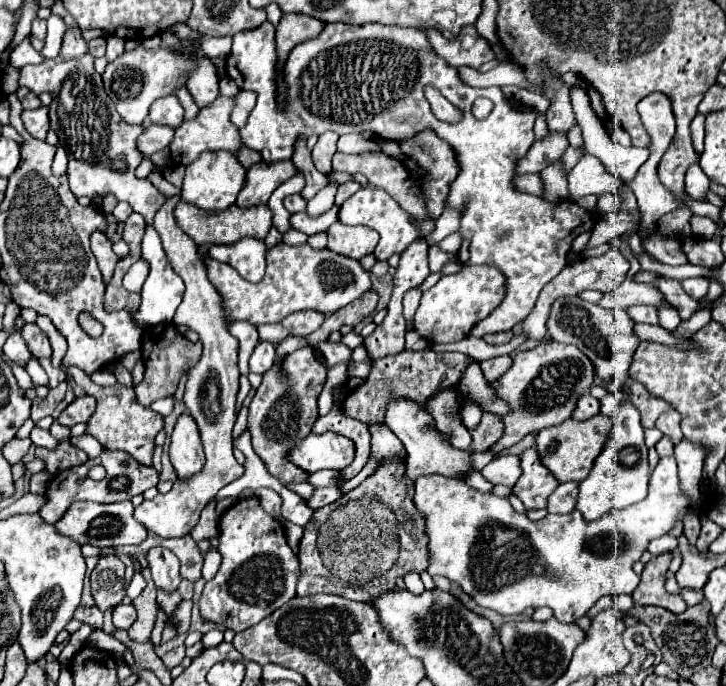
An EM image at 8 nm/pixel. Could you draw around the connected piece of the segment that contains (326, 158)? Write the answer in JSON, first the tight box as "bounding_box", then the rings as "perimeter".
{"bounding_box":[313,132,339,174],"perimeter":[[[325,132],[325,134],[319,136],[319,140],[317,140],[315,148],[313,148],[313,164],[323,174],[333,170],[331,168],[331,158],[337,152],[337,138],[339,136],[333,134],[333,132]]]}

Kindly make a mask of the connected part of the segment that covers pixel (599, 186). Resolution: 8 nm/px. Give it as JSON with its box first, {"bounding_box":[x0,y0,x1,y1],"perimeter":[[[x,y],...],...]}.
{"bounding_box":[567,152,618,200],"perimeter":[[[589,152],[581,156],[581,160],[573,166],[567,178],[569,178],[571,200],[577,200],[587,194],[599,196],[602,193],[613,193],[618,188],[617,180],[608,174],[605,164]]]}

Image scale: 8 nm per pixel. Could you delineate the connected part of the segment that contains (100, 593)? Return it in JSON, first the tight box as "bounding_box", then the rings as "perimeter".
{"bounding_box":[91,556,125,612],"perimeter":[[[117,556],[99,558],[99,564],[91,574],[91,594],[103,612],[123,600],[123,574],[125,564]]]}

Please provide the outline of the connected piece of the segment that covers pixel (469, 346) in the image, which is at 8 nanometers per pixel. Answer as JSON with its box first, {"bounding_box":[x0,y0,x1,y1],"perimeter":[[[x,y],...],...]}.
{"bounding_box":[432,336,525,360],"perimeter":[[[469,336],[469,338],[463,338],[461,342],[442,344],[433,344],[432,349],[435,352],[460,352],[463,354],[469,354],[471,358],[475,360],[487,360],[487,358],[493,358],[493,356],[499,356],[499,354],[509,354],[513,352],[517,346],[521,346],[525,342],[525,338],[513,338],[509,344],[503,344],[503,346],[491,346],[491,344],[485,344],[481,338],[475,338],[475,336]]]}

